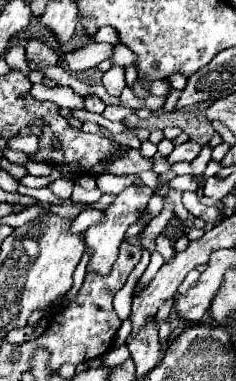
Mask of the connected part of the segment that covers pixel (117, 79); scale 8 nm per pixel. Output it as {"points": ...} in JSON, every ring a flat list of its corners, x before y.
{"points":[[112,67,110,71,106,71,102,75,102,85,110,95,118,97,120,91,126,87,126,83,124,83,124,67]]}

